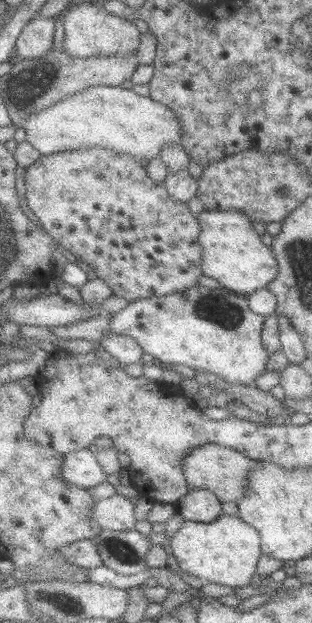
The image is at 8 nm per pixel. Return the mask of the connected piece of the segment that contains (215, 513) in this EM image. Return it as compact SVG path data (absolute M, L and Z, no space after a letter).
M193 489L179 501L179 513L186 521L209 523L222 514L222 503L210 490Z

